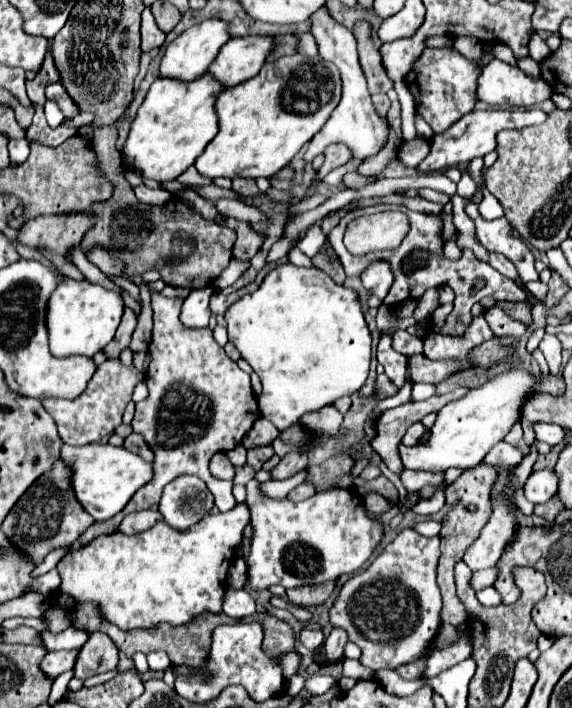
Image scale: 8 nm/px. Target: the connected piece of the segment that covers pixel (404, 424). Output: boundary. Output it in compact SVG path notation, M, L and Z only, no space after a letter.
M461 386L455 392L447 392L447 394L441 394L441 396L431 396L427 400L423 400L423 402L407 402L403 406L385 410L373 422L375 436L371 438L369 444L385 460L389 470L399 474L403 470L403 464L401 464L397 448L399 448L399 442L405 436L407 428L411 424L415 424L415 422L421 422L421 418L425 418L427 414L439 412L445 404L465 396L467 392L469 392L469 388Z

